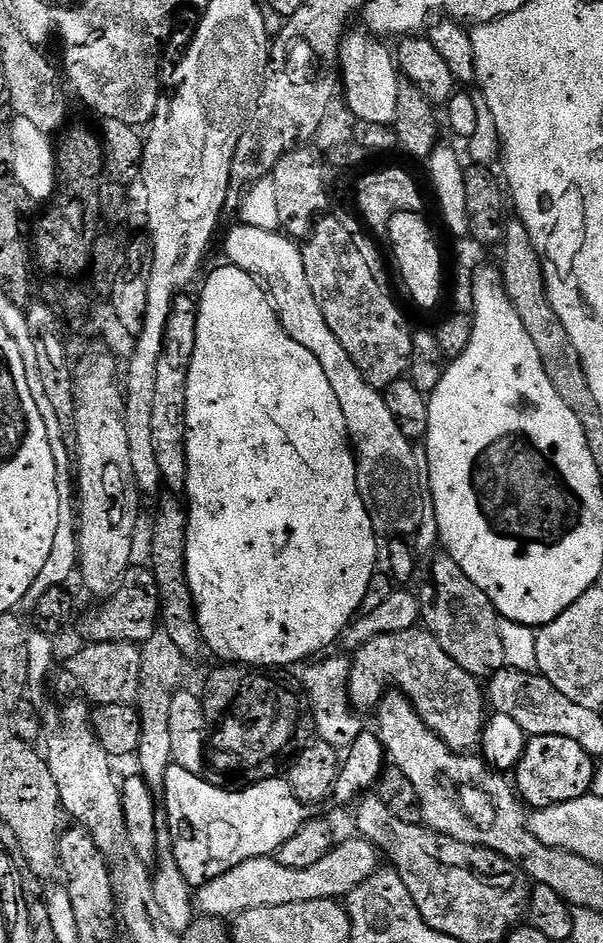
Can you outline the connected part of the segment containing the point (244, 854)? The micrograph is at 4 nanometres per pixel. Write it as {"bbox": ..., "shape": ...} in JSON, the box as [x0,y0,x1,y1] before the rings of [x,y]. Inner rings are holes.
{"bbox":[162,764,306,886],"shape":[[[172,764],[166,774],[162,796],[163,811],[168,815],[168,828],[173,834],[174,856],[185,880],[191,886],[209,884],[214,878],[224,876],[234,866],[247,860],[271,857],[285,842],[294,838],[306,819],[306,805],[292,792],[287,779],[261,780],[249,783],[241,792],[227,792],[203,775],[182,770],[182,766]]]}

